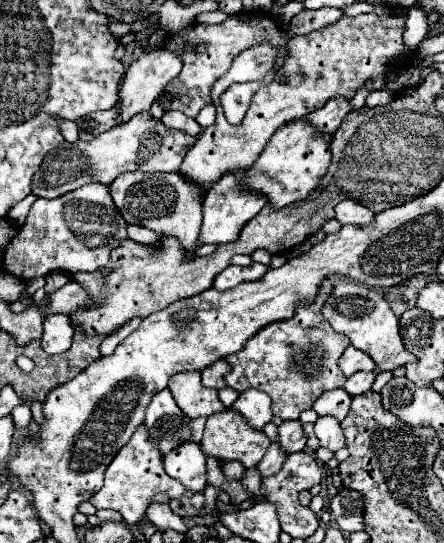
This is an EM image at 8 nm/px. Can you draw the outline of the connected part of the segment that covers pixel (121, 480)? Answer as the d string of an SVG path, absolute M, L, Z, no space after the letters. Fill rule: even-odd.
M141 424L141 426L137 426L131 440L117 452L117 456L113 458L113 462L109 464L109 468L105 472L103 488L97 494L93 494L93 498L89 502L97 510L99 508L117 510L117 512L121 512L122 518L127 524L137 524L145 516L151 496L155 496L159 492L165 492L169 498L179 498L179 496L183 496L185 486L181 482L177 482L175 478L169 478L169 474L163 468L161 452L157 452L157 446L151 442L149 432L145 430L145 424Z

